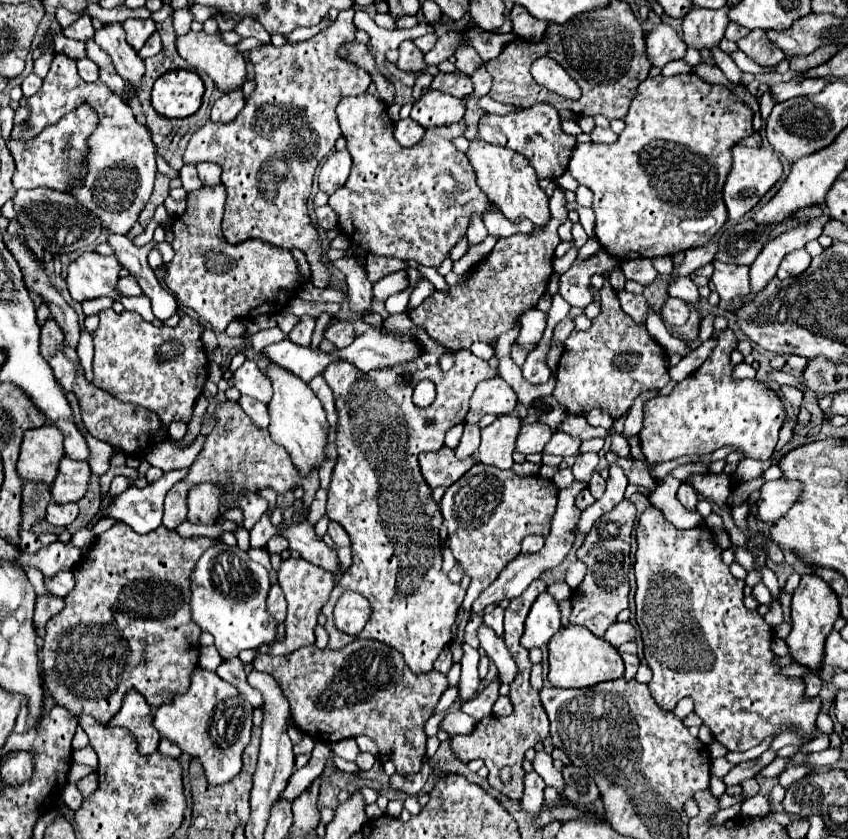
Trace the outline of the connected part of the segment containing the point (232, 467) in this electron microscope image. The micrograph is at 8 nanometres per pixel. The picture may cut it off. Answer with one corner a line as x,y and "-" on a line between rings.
224,401
224,403
216,405
214,417
216,417
216,425
214,425
212,433
206,437
204,449
198,453
196,461
192,463
188,477
182,479
180,483
176,483
166,495
166,501
164,501
164,527
166,529
172,531
180,523
186,521
186,493
192,485
204,483
204,481
216,481
216,483
232,481
234,491
224,495
224,501
230,501
240,491
260,493
260,489
270,487
276,493
284,493
284,491
290,491
290,487
302,485
303,502
307,507
311,506
316,492
320,489
316,471
312,471
308,477
302,479
298,475
294,463
290,461
288,453
272,441
272,437
266,429
258,429
236,401

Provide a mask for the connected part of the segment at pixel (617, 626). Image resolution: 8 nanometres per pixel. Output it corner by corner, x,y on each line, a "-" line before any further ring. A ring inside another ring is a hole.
614,623
604,633
604,641
608,641
614,647
620,647
626,641
634,641
634,637
636,637
636,631
630,623

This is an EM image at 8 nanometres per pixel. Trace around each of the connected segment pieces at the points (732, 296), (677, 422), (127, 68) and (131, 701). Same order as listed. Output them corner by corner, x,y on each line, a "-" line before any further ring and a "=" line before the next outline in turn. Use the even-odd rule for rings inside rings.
712,261
712,265
712,283
716,285
716,293
720,295
718,309
724,313
740,309
740,305
744,305
744,297
750,293
750,269
746,265
728,265
722,261
=
728,327
718,335
718,343
708,359
672,393
656,397
644,405
644,427
638,433
642,455
650,465
658,465
680,455
708,455
724,445
732,445
746,457
770,459
778,441
778,431
786,419
786,407
776,393
756,379
734,379
730,353
738,339
=
120,23
104,25
100,31
96,31
94,39
112,57
112,63
116,67
116,73
120,77
124,77
124,81
128,81
130,95
136,95
140,91
140,79
144,75
144,61
126,43
122,25
=
128,691
120,711
116,713
116,717
112,717
112,721
108,721
108,725
130,729
130,733
138,741
138,751
142,755
152,755
158,749
160,741
160,733
152,725
152,719
152,707
146,705
146,699
138,691

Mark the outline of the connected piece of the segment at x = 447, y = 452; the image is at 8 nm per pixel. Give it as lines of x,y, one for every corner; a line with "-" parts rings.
442,447
438,453
420,453
418,461
422,465
422,475
426,483
434,487
450,487
456,483
472,465
476,465
476,457
466,457
464,461
458,461
454,455
454,449

